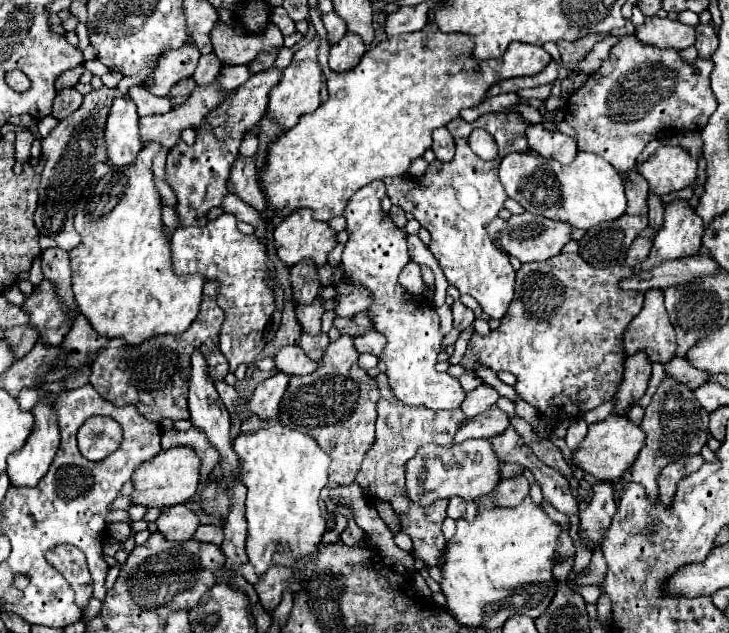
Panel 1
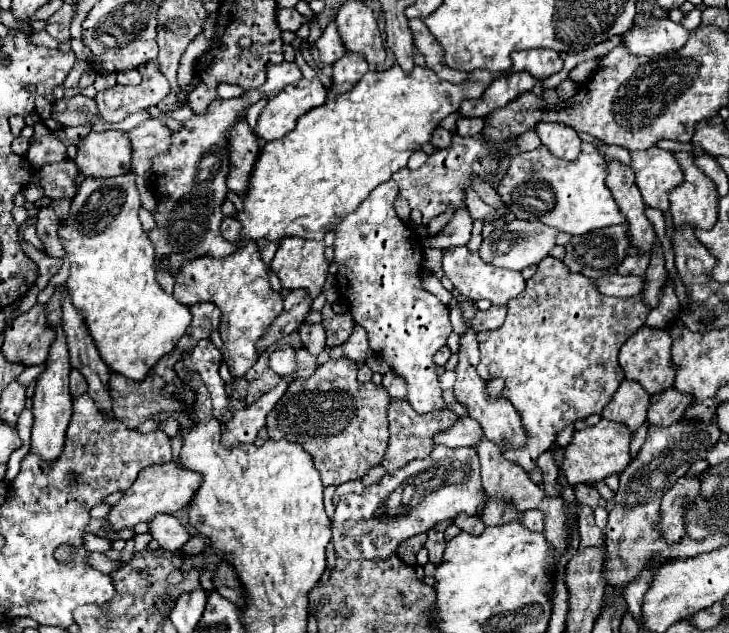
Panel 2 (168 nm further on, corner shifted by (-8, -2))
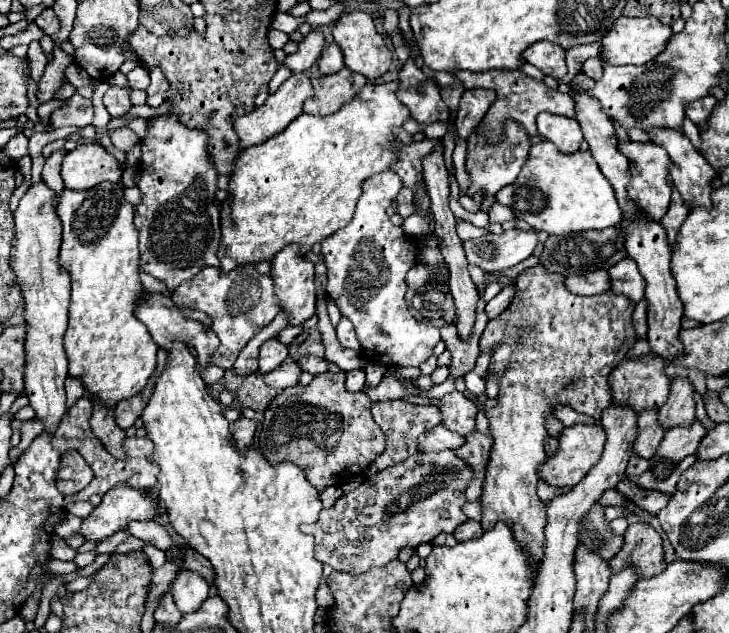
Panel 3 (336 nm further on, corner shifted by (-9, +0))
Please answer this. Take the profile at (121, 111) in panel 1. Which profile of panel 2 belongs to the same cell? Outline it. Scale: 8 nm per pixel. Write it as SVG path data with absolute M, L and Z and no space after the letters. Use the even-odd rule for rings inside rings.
M124 130L90 132L74 158L78 170L86 176L120 176L130 172L132 142Z

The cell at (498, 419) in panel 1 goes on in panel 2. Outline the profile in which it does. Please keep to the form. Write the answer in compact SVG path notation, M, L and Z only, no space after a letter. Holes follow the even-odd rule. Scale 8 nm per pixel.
M462 416L458 424L454 424L454 428L448 428L446 432L434 436L434 442L450 448L460 448L460 446L476 446L482 438L484 438L482 426L474 418Z

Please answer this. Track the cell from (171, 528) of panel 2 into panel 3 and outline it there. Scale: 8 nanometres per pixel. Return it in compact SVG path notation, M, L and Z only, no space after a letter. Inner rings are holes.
M149 520L149 522L129 522L125 530L131 536L143 540L145 544L153 544L159 550L169 550L171 548L169 532L161 524L157 524L153 520Z

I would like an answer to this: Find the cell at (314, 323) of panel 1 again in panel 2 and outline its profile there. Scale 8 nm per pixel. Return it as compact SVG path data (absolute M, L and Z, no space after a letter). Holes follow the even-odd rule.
M302 324L298 328L300 338L302 338L302 346L308 348L310 352L314 352L314 356L318 356L324 346L326 346L326 330L322 324Z

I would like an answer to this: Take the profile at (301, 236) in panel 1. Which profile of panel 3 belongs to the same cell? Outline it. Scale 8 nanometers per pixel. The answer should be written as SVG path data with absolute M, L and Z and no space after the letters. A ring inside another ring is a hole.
M295 244L285 246L271 260L271 272L269 272L273 278L273 284L275 284L275 296L279 298L279 304L287 314L289 326L301 326L305 320L315 316L315 284L313 284L315 270L313 270L311 262L307 262L303 256L297 254L297 250L299 250L299 246L295 246Z

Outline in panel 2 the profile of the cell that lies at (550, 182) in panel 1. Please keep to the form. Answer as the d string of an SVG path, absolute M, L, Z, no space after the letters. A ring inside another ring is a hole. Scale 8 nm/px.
M546 146L516 154L510 168L496 188L510 212L520 220L538 220L568 234L586 234L590 230L622 224L624 216L606 186L608 164L602 154L580 154L574 162L560 160Z

